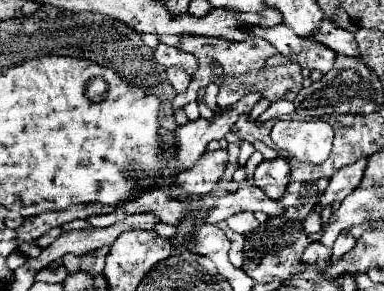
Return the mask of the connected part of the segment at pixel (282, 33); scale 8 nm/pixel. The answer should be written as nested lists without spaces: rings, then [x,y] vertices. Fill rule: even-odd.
[[[278,25],[278,29],[254,27],[254,35],[270,41],[284,57],[296,61],[302,69],[320,71],[324,75],[334,67],[336,53],[332,49],[312,39],[304,39],[296,35],[288,25]]]

